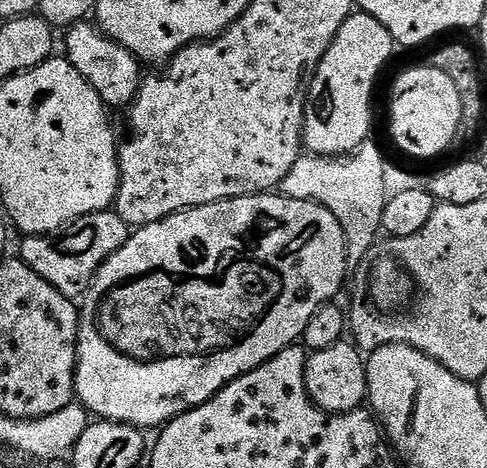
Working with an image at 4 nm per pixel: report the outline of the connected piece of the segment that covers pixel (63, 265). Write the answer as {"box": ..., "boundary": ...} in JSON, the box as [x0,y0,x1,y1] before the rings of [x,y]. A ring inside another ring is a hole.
{"box":[18,210,130,297],"boundary":[[[115,210],[86,214],[50,236],[24,236],[18,259],[26,262],[38,278],[44,278],[64,296],[83,297],[89,282],[109,258],[126,243],[130,229]]]}

